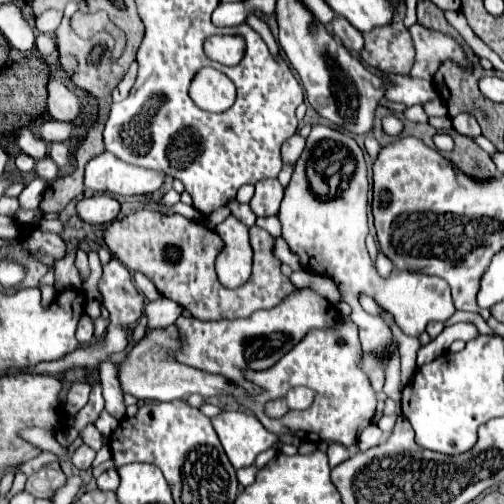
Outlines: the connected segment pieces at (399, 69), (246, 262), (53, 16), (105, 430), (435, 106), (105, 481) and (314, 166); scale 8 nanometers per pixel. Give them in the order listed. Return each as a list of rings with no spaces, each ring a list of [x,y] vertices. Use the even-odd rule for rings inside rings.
[[[394,12],[392,24],[374,28],[374,32],[362,32],[362,36],[364,48],[360,56],[363,63],[387,74],[410,72],[414,64],[414,46],[398,12]]]
[[[228,216],[216,226],[216,232],[224,240],[216,258],[218,280],[227,288],[237,288],[248,281],[252,272],[253,250],[248,228],[234,216]]]
[[[46,10],[44,14],[36,16],[36,30],[52,34],[58,28],[60,20],[62,20],[62,12],[58,12],[58,10]]]
[[[102,410],[100,418],[94,422],[94,426],[100,430],[100,434],[110,436],[110,434],[112,434],[112,430],[118,426],[118,420],[116,420],[112,414],[108,414],[106,410]]]
[[[436,98],[436,100],[432,100],[432,102],[427,102],[423,108],[428,117],[446,116],[446,114],[448,114],[446,104],[444,104],[444,100],[440,100],[440,98]]]
[[[110,468],[110,470],[102,472],[100,478],[96,480],[96,484],[98,484],[100,490],[116,490],[118,484],[120,484],[120,476],[118,476],[116,468]]]
[[[316,124],[306,138],[306,148],[298,162],[294,164],[294,172],[290,178],[290,184],[284,190],[284,198],[278,210],[278,220],[282,224],[282,238],[290,246],[290,252],[294,252],[300,258],[300,266],[308,272],[328,276],[340,290],[342,302],[346,302],[352,310],[362,310],[360,306],[360,294],[372,296],[384,310],[394,314],[396,324],[408,334],[408,336],[420,336],[428,322],[446,322],[454,314],[454,304],[450,296],[450,288],[444,280],[436,276],[426,276],[418,272],[402,272],[392,270],[388,278],[382,278],[374,262],[366,250],[366,192],[368,192],[368,180],[366,180],[366,160],[362,148],[356,144],[356,140],[340,130],[334,130],[330,126]]]

